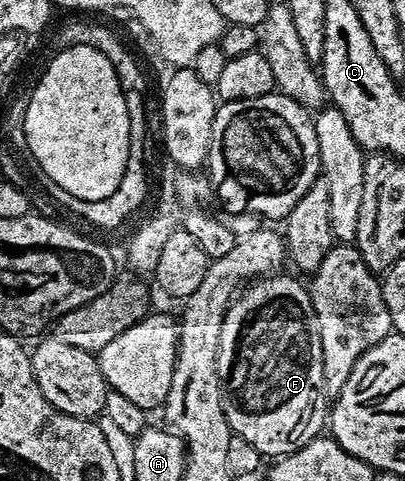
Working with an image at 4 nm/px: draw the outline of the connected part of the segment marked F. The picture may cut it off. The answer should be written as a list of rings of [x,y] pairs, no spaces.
[[[276,272],[270,276],[264,276],[252,281],[250,285],[232,301],[230,308],[227,310],[225,320],[221,324],[221,344],[217,352],[219,386],[223,389],[223,407],[225,408],[225,416],[231,425],[231,433],[240,434],[245,440],[249,440],[249,444],[253,444],[253,448],[257,448],[260,456],[267,456],[267,454],[271,454],[270,456],[282,456],[305,448],[305,444],[309,444],[314,438],[318,438],[324,433],[325,423],[329,418],[329,395],[323,383],[321,336],[319,335],[317,316],[313,312],[311,296],[308,287],[304,285],[304,283],[302,286],[297,279],[290,278],[289,275],[283,273],[284,272]]]

